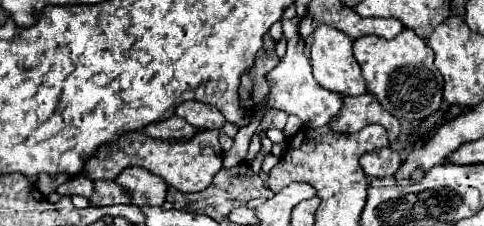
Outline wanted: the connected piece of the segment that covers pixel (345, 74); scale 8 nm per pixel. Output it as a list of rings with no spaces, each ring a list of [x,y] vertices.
[[[328,25],[316,27],[310,51],[312,51],[312,55],[310,55],[312,75],[324,89],[340,93],[340,95],[364,95],[364,93],[368,93],[366,81],[360,75],[360,65],[352,55],[352,41],[348,37],[344,37],[342,31],[332,29]]]

